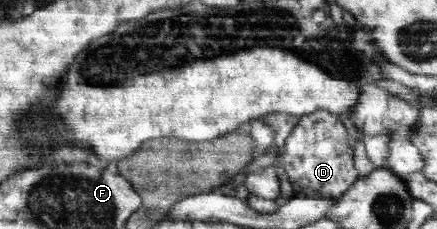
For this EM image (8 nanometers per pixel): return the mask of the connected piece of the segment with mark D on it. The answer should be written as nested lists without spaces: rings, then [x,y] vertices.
[[[315,111],[300,117],[286,138],[281,158],[295,198],[339,198],[359,180],[347,138],[347,128],[335,114]]]

